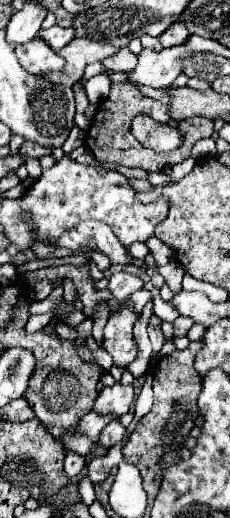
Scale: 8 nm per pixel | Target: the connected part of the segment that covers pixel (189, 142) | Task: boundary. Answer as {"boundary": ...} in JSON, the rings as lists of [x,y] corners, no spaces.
{"boundary":[[[121,82],[121,84],[111,84],[111,94],[109,98],[99,106],[93,122],[91,122],[91,128],[87,132],[87,138],[85,138],[85,146],[93,152],[93,156],[101,162],[115,162],[115,164],[125,164],[129,168],[143,168],[147,172],[153,172],[153,170],[159,170],[159,166],[163,164],[177,164],[177,162],[183,162],[189,158],[189,152],[193,148],[193,144],[201,138],[209,138],[213,134],[213,120],[207,120],[207,118],[201,118],[201,124],[193,124],[191,120],[183,120],[181,122],[181,132],[185,136],[183,140],[183,146],[177,148],[175,152],[151,152],[147,148],[143,148],[135,136],[131,136],[131,120],[137,116],[137,114],[146,114],[152,117],[159,123],[168,123],[170,120],[168,107],[159,100],[155,100],[144,96],[144,113],[139,112],[139,108],[143,106],[143,94],[133,88],[131,84],[127,82]]]}

